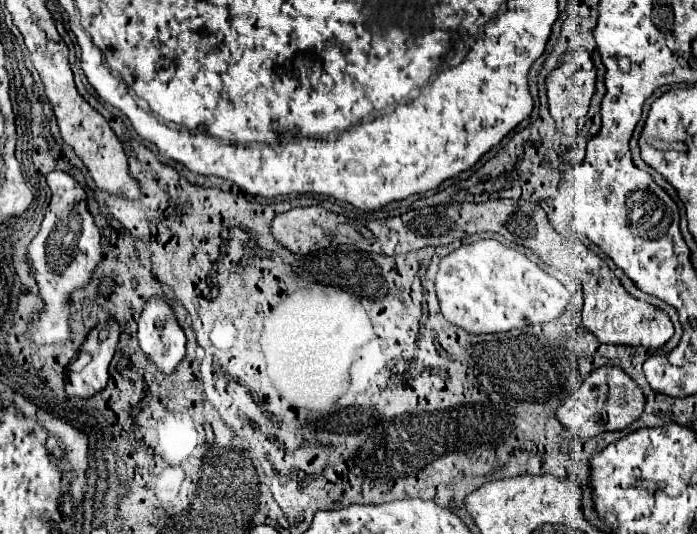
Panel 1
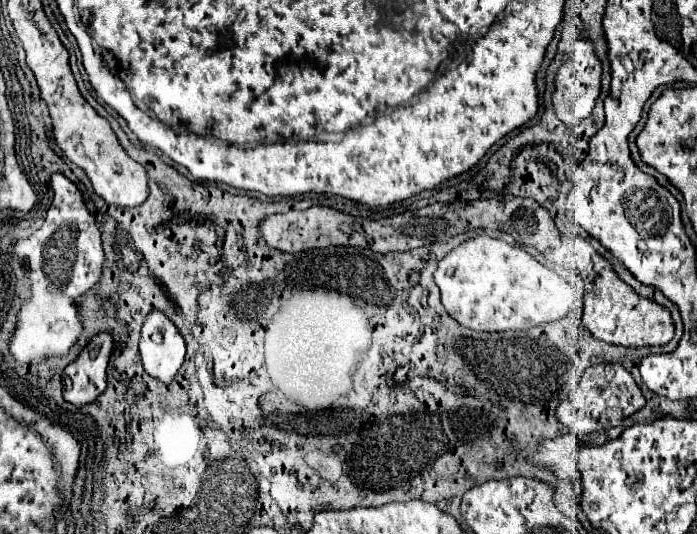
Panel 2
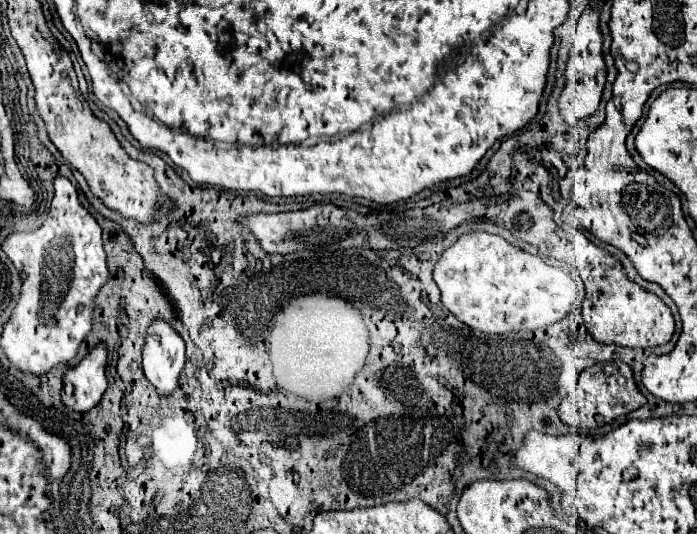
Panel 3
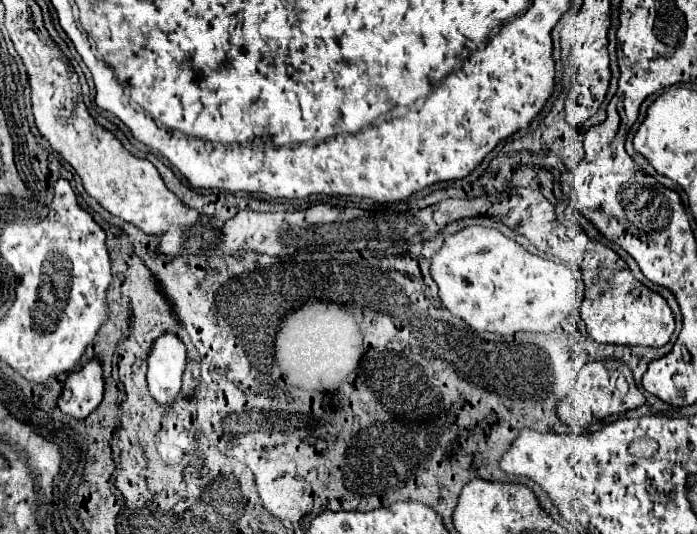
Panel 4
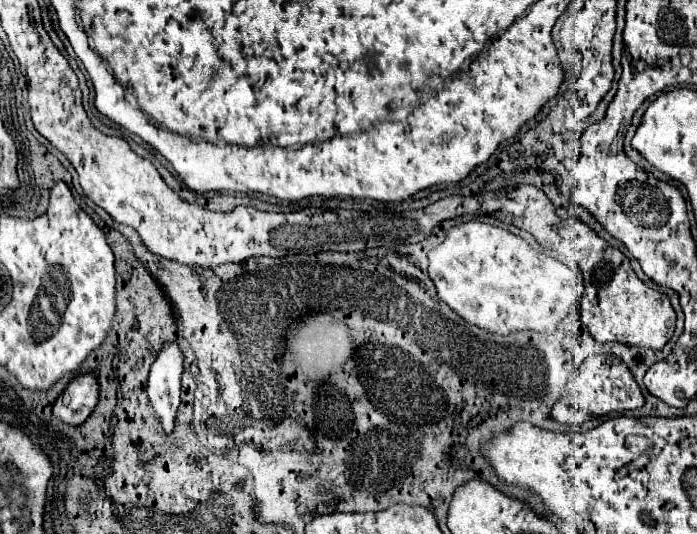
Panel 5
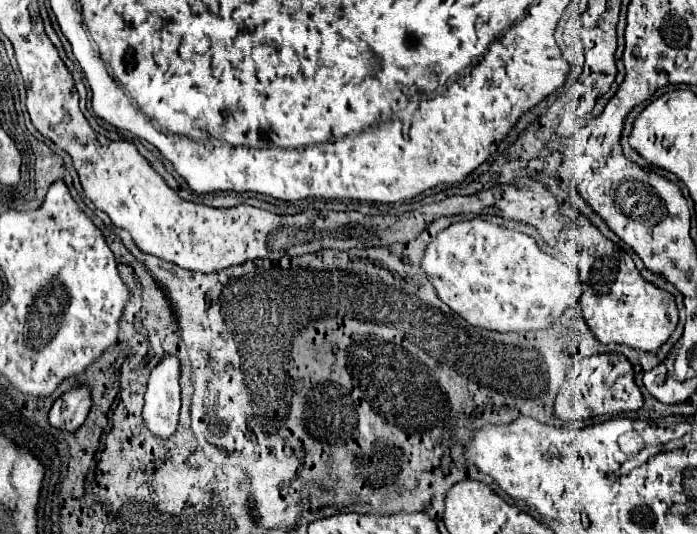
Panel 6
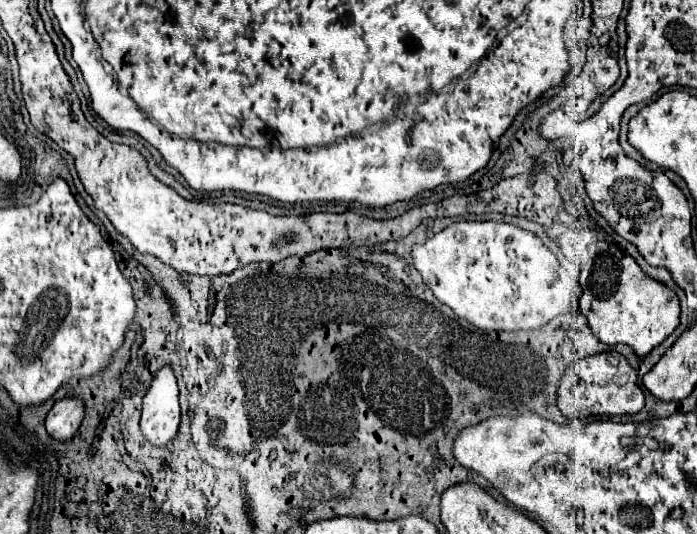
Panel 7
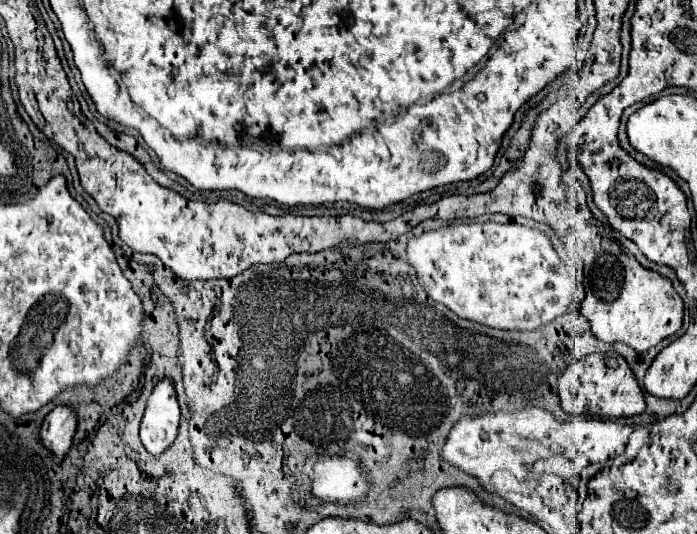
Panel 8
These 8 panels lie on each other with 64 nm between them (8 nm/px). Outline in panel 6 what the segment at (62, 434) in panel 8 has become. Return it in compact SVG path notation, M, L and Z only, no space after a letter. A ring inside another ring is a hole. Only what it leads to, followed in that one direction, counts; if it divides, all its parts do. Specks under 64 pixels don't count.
M74 388L66 394L62 394L48 416L48 422L52 428L56 430L64 430L64 432L76 432L90 410L90 390L88 388Z

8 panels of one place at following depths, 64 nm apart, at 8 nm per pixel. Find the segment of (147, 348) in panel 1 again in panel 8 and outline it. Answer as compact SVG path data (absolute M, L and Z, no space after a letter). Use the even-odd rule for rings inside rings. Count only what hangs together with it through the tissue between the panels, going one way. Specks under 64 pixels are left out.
M170 380L156 384L140 424L140 440L152 456L164 454L164 450L174 442L178 432L180 408L176 402L176 392Z

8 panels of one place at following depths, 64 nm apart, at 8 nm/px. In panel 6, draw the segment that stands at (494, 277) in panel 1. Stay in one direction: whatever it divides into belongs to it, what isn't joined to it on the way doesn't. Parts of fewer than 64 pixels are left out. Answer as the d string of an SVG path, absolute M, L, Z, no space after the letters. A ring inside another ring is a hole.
M474 218L474 220L463 220L448 226L446 230L442 230L434 242L430 242L424 250L424 256L420 260L420 268L426 272L426 278L428 282L436 288L436 294L438 298L448 304L456 314L460 314L468 324L472 326L478 326L478 328L486 328L486 330L496 330L496 332L522 332L522 330L542 330L542 328L548 328L558 316L564 314L566 308L570 308L578 296L581 294L580 280L576 274L572 274L562 262L558 262L556 258L552 258L550 254L542 252L536 244L536 240L524 232L516 232L516 230L510 230L510 228L504 228L504 226L498 226L498 224L492 224L492 222L486 220L480 220L480 218Z

